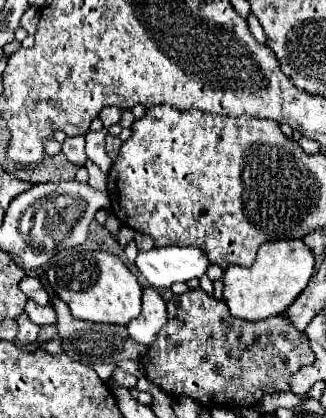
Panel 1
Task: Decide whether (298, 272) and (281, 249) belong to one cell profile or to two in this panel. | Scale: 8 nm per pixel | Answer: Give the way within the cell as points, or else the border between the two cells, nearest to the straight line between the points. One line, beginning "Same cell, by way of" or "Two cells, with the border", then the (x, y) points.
Same cell, by way of (284, 263)

